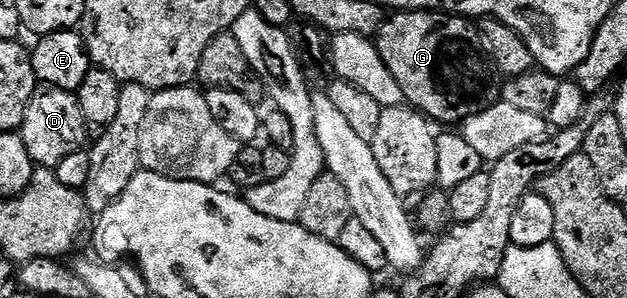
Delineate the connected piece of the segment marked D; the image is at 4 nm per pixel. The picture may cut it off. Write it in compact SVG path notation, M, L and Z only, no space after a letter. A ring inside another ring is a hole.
M49 84L43 85L32 96L18 131L22 142L26 142L26 150L33 164L53 170L60 165L62 158L70 158L70 154L81 151L85 147L84 139L90 135L75 95Z

